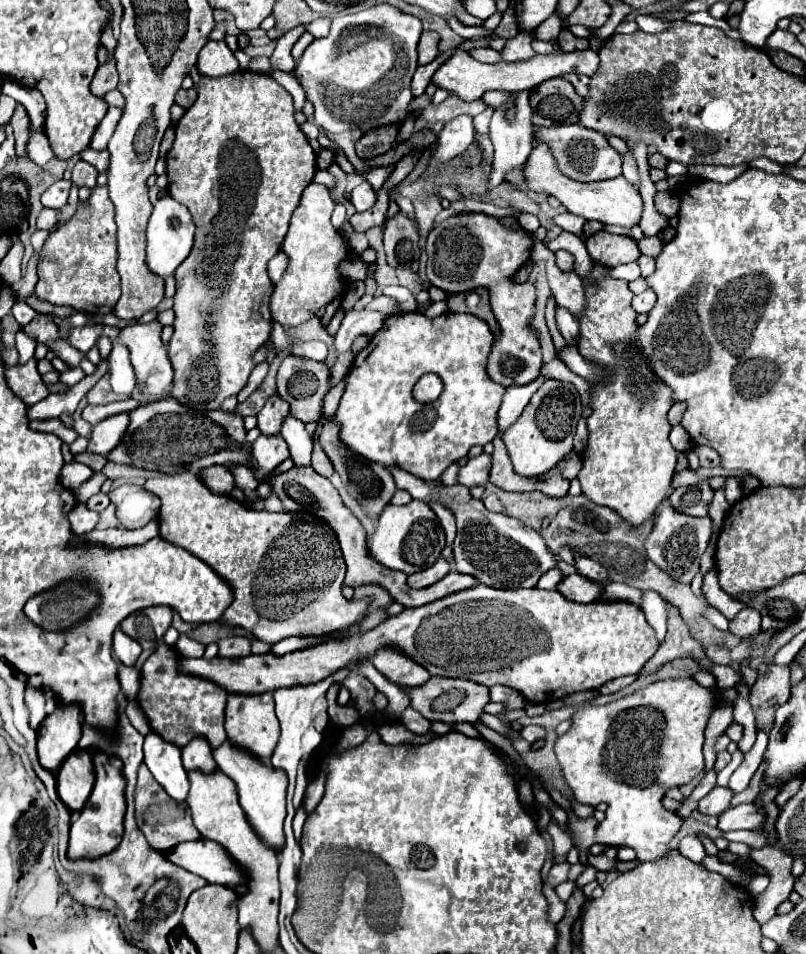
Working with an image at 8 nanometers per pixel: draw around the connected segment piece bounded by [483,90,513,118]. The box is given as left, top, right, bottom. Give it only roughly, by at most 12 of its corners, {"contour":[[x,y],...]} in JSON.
{"contour":[[489,90],[483,94],[487,106],[507,106],[507,118],[513,118],[509,92]]}

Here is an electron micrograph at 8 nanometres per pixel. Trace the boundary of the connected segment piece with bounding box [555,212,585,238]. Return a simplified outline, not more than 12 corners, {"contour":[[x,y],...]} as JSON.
{"contour":[[565,212],[555,224],[567,232],[583,236],[583,218]]}

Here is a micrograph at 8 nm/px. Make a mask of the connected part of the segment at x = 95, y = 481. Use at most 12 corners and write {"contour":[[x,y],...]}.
{"contour":[[95,472],[75,491],[78,502],[85,503],[100,491],[107,476]]}

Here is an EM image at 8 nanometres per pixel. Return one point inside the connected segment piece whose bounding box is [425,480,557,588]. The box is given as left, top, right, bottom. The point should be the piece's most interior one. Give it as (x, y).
(500, 551)

